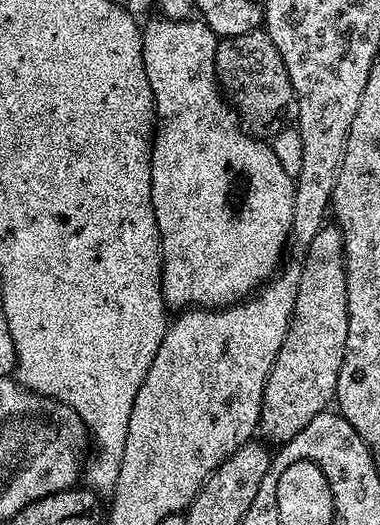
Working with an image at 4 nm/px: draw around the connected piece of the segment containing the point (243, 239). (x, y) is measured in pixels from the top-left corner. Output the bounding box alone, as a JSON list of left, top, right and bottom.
[142,19,296,311]

